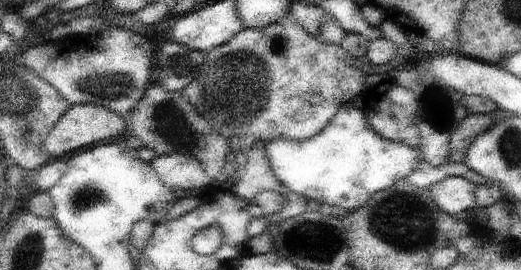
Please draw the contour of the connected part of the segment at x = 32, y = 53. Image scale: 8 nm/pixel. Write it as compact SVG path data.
M112 25L103 33L92 35L70 34L67 41L50 40L44 44L36 44L24 52L23 62L34 74L38 74L44 82L54 86L70 102L71 106L78 104L96 104L118 114L125 122L130 118L130 112L138 106L143 95L152 85L154 59L154 42L142 34L134 34L126 28Z

